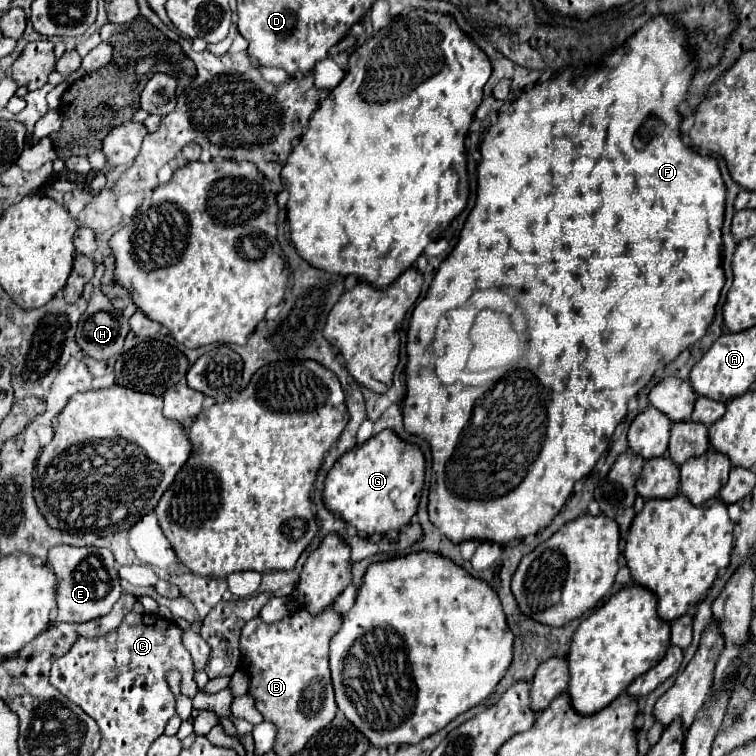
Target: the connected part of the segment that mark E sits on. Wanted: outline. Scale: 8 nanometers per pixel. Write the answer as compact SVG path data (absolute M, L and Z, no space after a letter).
M55 546L49 550L49 562L57 576L57 614L55 624L81 624L105 616L121 596L119 574L113 554L107 548L75 548Z

